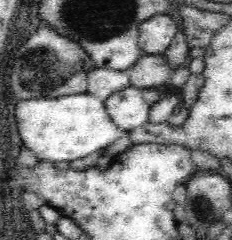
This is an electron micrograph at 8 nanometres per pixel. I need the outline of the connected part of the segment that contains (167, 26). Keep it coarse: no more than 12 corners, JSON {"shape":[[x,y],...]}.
{"shape":[[156,16],[138,28],[143,55],[164,56],[177,34]]}

